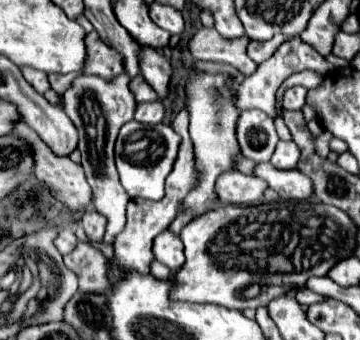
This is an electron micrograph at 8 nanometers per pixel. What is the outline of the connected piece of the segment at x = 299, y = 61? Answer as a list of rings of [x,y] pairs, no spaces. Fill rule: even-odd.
[[[293,38],[285,44],[279,46],[279,50],[269,58],[265,60],[251,76],[247,76],[243,80],[243,84],[237,88],[237,106],[239,110],[251,110],[251,108],[259,108],[263,112],[267,112],[271,118],[277,118],[277,112],[275,112],[275,94],[279,90],[279,86],[295,72],[303,72],[303,70],[313,70],[317,74],[327,74],[333,70],[333,64],[329,64],[321,54],[317,54],[317,50],[313,50],[307,42],[303,42],[301,38]]]

